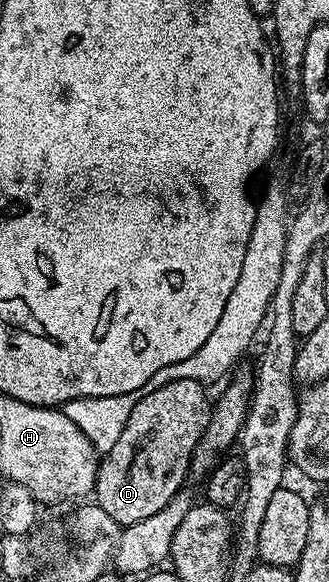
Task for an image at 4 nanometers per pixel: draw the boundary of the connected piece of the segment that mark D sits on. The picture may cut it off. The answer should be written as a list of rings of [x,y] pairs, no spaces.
[[[178,379],[166,383],[146,395],[130,411],[118,443],[103,454],[96,476],[94,503],[120,526],[133,525],[141,519],[150,519],[189,480],[191,456],[210,422],[213,402],[203,384],[194,379]]]

